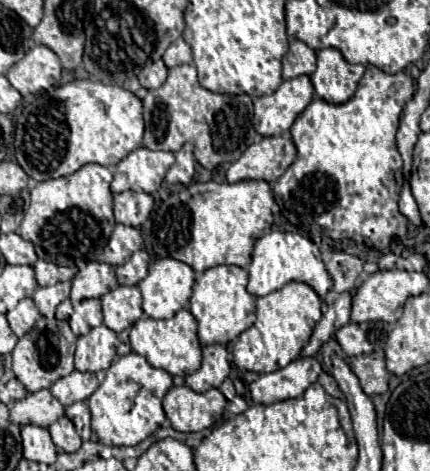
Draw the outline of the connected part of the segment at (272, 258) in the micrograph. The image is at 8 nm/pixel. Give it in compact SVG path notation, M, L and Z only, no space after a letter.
M270 231L270 233L262 235L254 245L252 263L248 267L248 273L250 273L248 291L256 297L278 291L290 281L302 281L302 283L310 285L318 293L320 299L324 299L326 293L332 289L332 277L328 275L328 269L322 261L318 247L312 243L312 239L302 237L300 233Z

